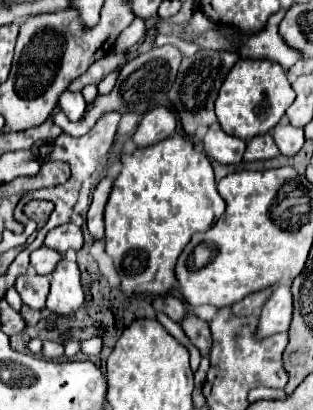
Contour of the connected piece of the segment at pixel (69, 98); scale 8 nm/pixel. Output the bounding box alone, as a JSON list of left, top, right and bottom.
[58,92,86,122]

